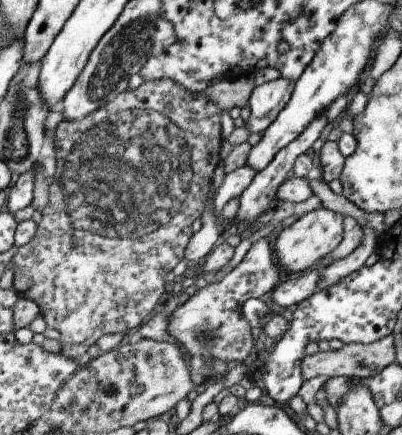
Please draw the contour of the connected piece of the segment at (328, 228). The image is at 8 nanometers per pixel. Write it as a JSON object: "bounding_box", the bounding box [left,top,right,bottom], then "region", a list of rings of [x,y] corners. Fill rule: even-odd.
{"bounding_box":[271,208,343,276],"region":[[[320,208],[303,214],[286,228],[278,228],[271,237],[271,246],[274,261],[282,275],[294,276],[304,273],[314,261],[322,259],[331,249],[334,249],[343,234],[342,216],[332,210]]]}

